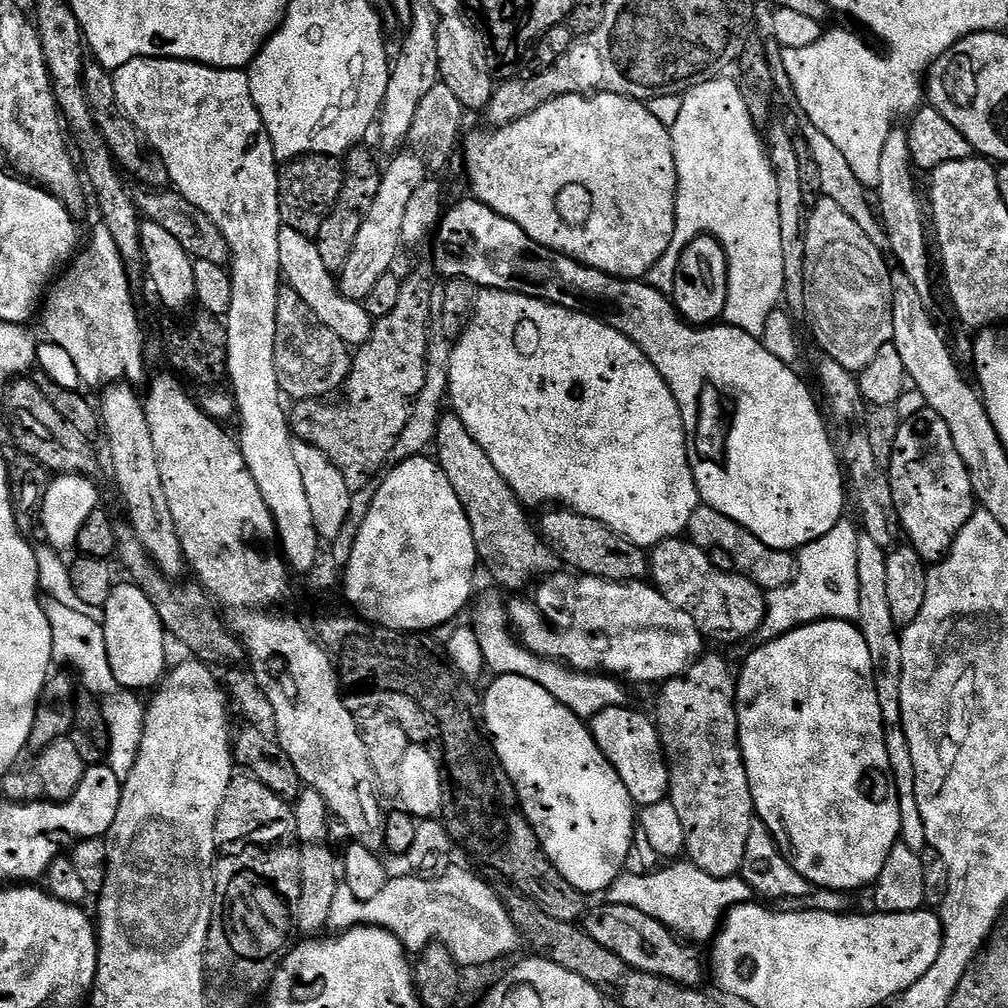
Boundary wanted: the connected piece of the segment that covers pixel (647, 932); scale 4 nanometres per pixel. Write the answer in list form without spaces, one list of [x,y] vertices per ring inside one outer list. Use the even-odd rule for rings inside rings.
[[[609,902],[600,904],[591,909],[582,921],[584,931],[594,938],[594,942],[599,942],[606,946],[606,950],[614,950],[622,962],[634,966],[634,970],[642,970],[646,974],[661,976],[667,980],[673,980],[675,984],[685,986],[700,986],[706,976],[706,964],[700,961],[700,956],[695,952],[691,943],[685,942],[675,932],[650,918],[650,914],[642,914],[634,906],[626,906]]]

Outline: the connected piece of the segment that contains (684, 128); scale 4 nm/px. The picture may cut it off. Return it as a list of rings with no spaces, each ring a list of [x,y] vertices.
[[[721,78],[711,80],[702,86],[692,88],[681,99],[679,96],[663,96],[662,98],[654,98],[647,101],[648,109],[660,122],[662,126],[669,128],[672,134],[672,149],[676,158],[676,173],[678,174],[678,186],[676,187],[676,230],[674,238],[670,240],[670,246],[666,250],[666,254],[662,256],[659,262],[649,270],[646,277],[647,284],[654,290],[658,290],[662,295],[671,297],[674,290],[674,282],[676,281],[676,271],[678,270],[678,262],[682,258],[682,254],[686,250],[686,246],[690,242],[694,242],[694,238],[699,236],[714,236],[720,241],[720,245],[724,248],[724,252],[728,256],[728,311],[726,313],[727,323],[732,327],[742,330],[746,334],[757,338],[763,337],[766,330],[766,320],[770,318],[770,314],[777,311],[778,305],[781,303],[784,295],[784,271],[782,270],[782,230],[778,226],[778,182],[776,176],[772,172],[772,164],[768,160],[765,141],[762,139],[761,133],[758,131],[753,121],[752,115],[746,102],[744,101],[744,93],[740,91],[739,83],[735,79]]]

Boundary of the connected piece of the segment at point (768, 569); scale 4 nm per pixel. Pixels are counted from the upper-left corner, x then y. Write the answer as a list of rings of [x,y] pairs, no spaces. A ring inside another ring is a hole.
[[[701,506],[694,510],[688,523],[686,536],[691,543],[697,544],[709,554],[716,548],[726,550],[726,554],[730,554],[730,558],[734,558],[736,571],[748,580],[753,580],[757,586],[764,589],[765,593],[790,586],[796,578],[798,560],[793,553],[774,550],[770,546],[766,546],[766,542],[754,538],[754,534],[750,534],[750,530],[746,530],[741,524],[726,518],[726,514],[713,508]]]

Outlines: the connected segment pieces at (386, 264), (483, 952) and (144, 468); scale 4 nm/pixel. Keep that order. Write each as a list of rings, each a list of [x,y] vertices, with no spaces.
[[[400,150],[391,157],[392,160],[383,169],[378,194],[374,197],[374,206],[366,214],[366,222],[362,222],[362,230],[358,230],[358,238],[354,238],[354,250],[346,262],[343,271],[338,274],[338,287],[347,300],[362,302],[374,286],[378,278],[393,271],[392,263],[396,255],[402,252],[402,222],[406,219],[406,206],[414,195],[414,190],[429,179],[430,170],[422,162],[422,158],[411,150]]]
[[[460,866],[452,867],[439,880],[407,875],[389,879],[382,894],[369,900],[359,900],[348,884],[341,883],[330,906],[328,928],[337,933],[361,926],[384,928],[394,933],[412,954],[419,954],[429,944],[439,942],[448,947],[464,970],[492,964],[519,950],[522,937],[518,926],[508,913],[507,903],[496,897],[495,890],[486,881]]]
[[[117,382],[103,389],[104,401],[99,401],[98,411],[102,421],[103,435],[108,435],[108,452],[112,455],[112,472],[116,475],[116,484],[120,487],[120,496],[128,507],[128,520],[133,533],[140,539],[148,556],[163,570],[165,576],[180,578],[186,572],[186,561],[182,542],[178,538],[178,526],[174,526],[174,514],[166,502],[166,489],[162,487],[162,474],[158,471],[158,450],[154,450],[154,438],[150,438],[150,422],[146,422],[144,400],[137,389],[128,382]]]

